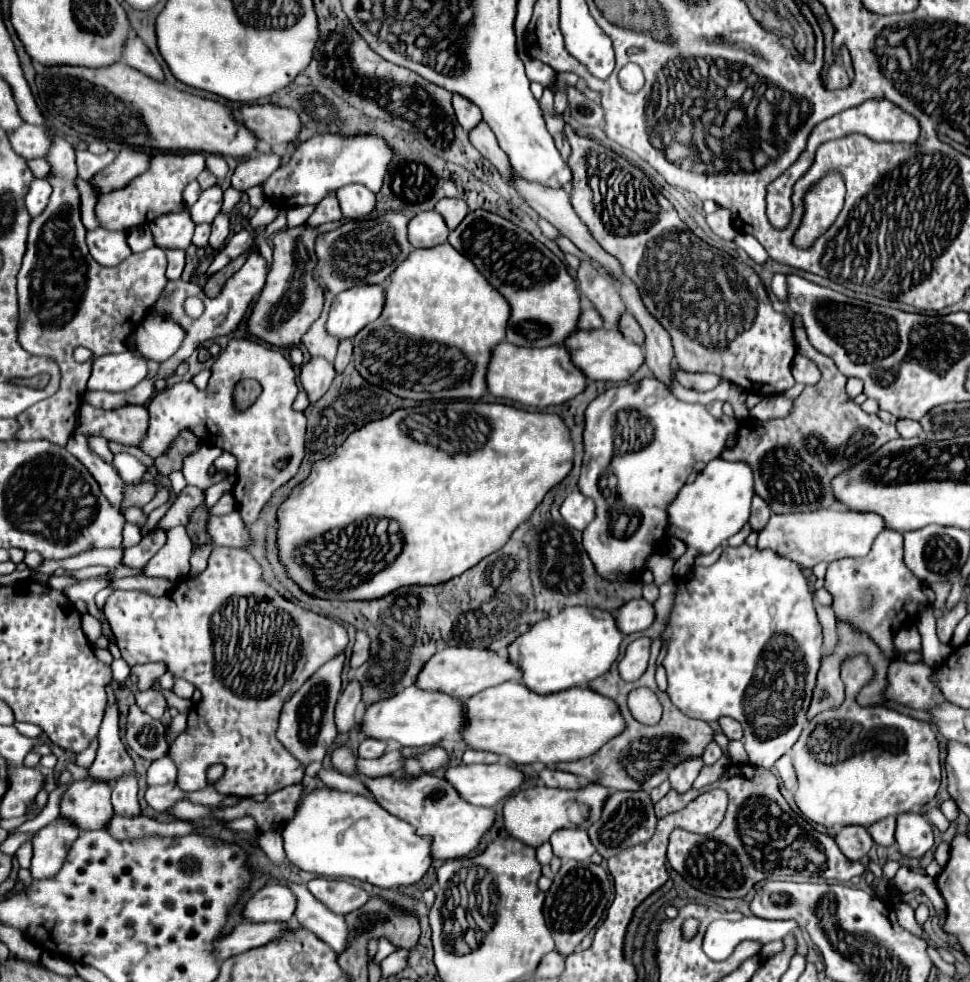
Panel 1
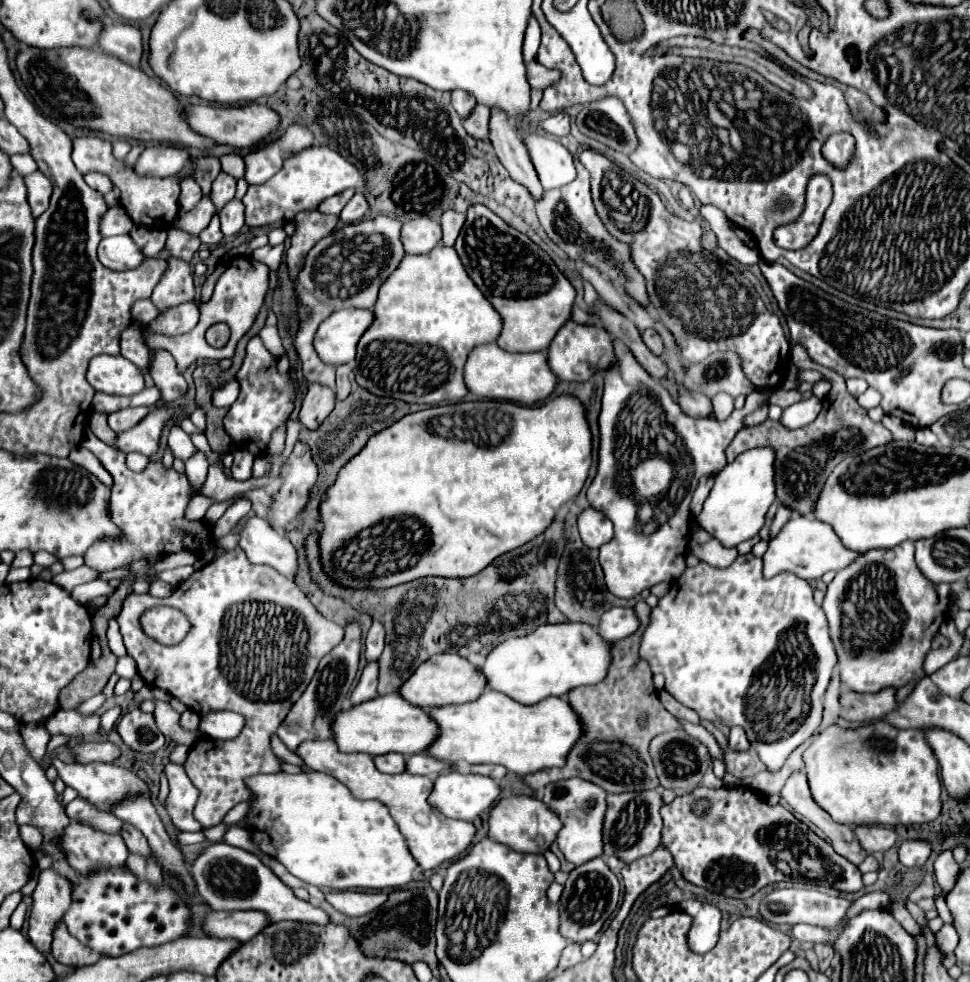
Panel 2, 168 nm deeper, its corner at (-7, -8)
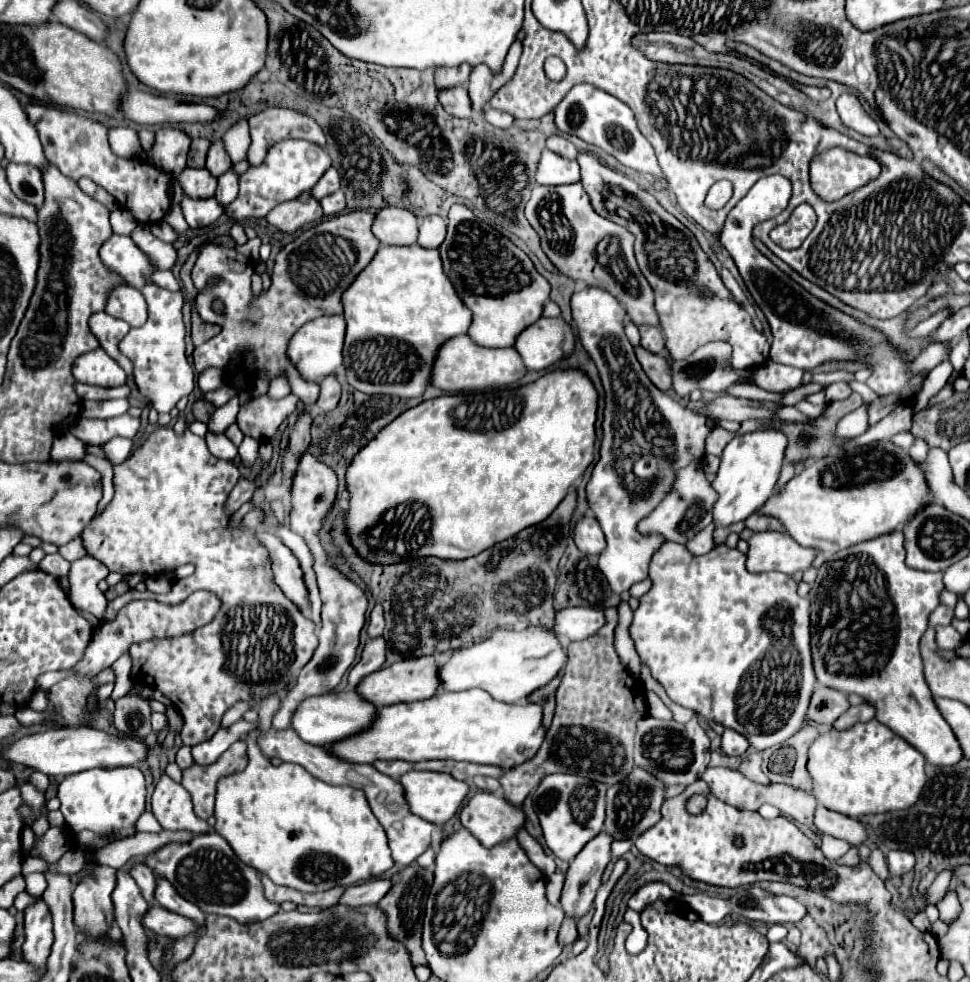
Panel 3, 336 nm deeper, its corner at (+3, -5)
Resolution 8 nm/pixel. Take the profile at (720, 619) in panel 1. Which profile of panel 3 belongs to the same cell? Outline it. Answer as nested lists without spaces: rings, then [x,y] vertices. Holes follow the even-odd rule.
[[[664,542],[652,556],[650,560],[650,572],[648,578],[652,580],[652,588],[640,596],[640,606],[634,612],[634,620],[630,626],[630,636],[634,640],[636,652],[640,660],[650,668],[652,676],[664,686],[666,694],[680,706],[690,708],[708,720],[714,720],[726,728],[732,728],[746,736],[750,744],[756,750],[766,750],[770,746],[778,746],[786,742],[792,734],[796,734],[804,722],[806,716],[806,704],[810,704],[810,696],[814,692],[816,680],[814,680],[814,668],[810,664],[810,602],[806,598],[800,598],[796,594],[796,580],[788,574],[782,572],[760,572],[760,574],[750,574],[746,572],[746,556],[740,554],[736,548],[726,548],[726,546],[714,546],[708,554],[696,556],[692,554],[684,544],[676,542]],[[704,686],[712,686],[710,700],[704,700]]]

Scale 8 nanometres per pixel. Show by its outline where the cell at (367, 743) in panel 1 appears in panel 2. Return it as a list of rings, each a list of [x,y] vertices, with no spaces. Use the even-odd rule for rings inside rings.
[[[388,753],[388,755],[376,755],[374,763],[378,767],[378,771],[382,773],[402,773],[404,771],[404,763],[406,757],[400,753]]]

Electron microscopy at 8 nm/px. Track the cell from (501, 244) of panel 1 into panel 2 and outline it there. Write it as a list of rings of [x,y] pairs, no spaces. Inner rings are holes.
[[[484,205],[468,209],[466,223],[456,239],[456,253],[472,281],[504,319],[504,329],[496,343],[504,351],[548,351],[560,327],[570,321],[576,299],[574,287],[550,255]]]

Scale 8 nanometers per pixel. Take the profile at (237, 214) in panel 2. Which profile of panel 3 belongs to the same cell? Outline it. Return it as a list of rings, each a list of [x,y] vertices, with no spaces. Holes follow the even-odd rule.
[[[234,168],[226,170],[226,172],[218,178],[216,196],[218,196],[218,200],[220,200],[222,206],[230,204],[230,200],[234,200],[234,196],[238,196],[238,174],[236,174]]]

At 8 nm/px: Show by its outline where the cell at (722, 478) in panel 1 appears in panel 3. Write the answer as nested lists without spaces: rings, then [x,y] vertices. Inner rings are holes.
[[[758,430],[744,436],[734,436],[734,440],[730,440],[730,444],[724,448],[718,476],[712,482],[714,490],[720,494],[718,502],[714,504],[714,522],[730,526],[746,520],[772,496],[782,470],[786,446],[788,438],[778,430]]]

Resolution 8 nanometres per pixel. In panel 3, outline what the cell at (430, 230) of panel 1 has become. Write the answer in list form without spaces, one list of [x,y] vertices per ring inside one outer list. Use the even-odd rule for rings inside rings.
[[[380,208],[372,222],[372,234],[384,246],[410,246],[418,238],[418,218],[404,208]]]

